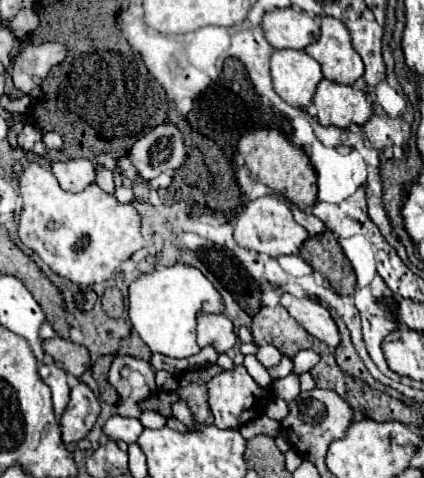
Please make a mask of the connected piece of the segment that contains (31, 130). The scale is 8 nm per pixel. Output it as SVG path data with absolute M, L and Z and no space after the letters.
M27 123L18 134L18 147L25 152L31 152L34 144L42 137L43 133L36 124Z

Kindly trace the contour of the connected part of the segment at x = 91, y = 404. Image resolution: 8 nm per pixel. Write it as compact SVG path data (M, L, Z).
M78 381L70 391L70 403L60 417L62 441L72 443L84 439L100 415L100 403L92 389Z

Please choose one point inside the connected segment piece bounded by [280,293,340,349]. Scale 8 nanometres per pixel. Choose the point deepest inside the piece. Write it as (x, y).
(311, 314)

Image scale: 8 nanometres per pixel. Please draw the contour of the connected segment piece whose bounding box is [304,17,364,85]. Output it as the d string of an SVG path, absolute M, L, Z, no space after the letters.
M322 17L322 35L318 43L308 45L304 51L322 65L326 79L342 85L354 85L364 75L362 57L350 41L350 29L336 17Z

